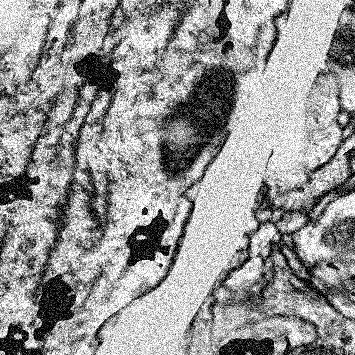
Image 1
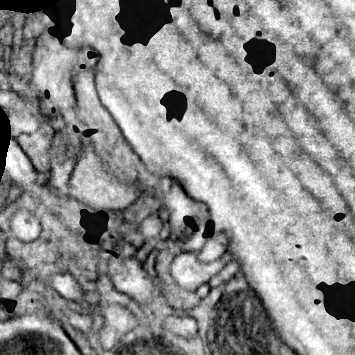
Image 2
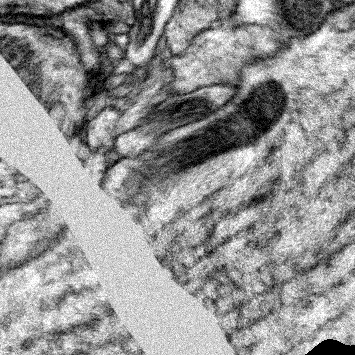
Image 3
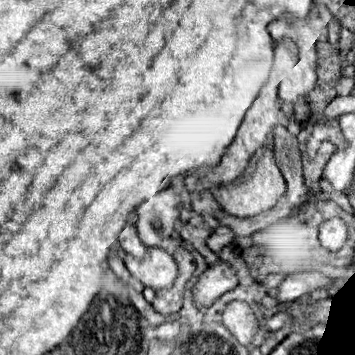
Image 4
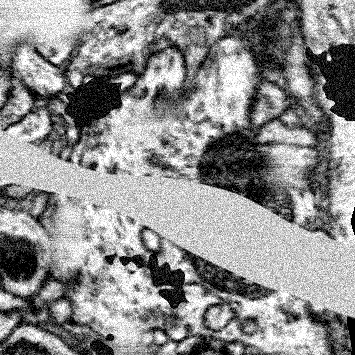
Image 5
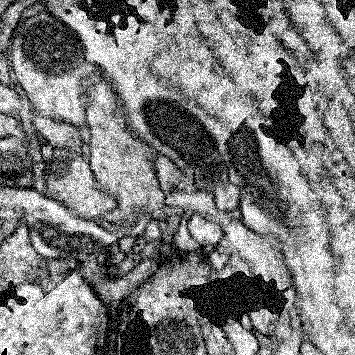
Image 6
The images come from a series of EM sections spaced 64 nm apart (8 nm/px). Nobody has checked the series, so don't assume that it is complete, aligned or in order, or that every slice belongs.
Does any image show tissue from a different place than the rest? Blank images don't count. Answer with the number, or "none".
5

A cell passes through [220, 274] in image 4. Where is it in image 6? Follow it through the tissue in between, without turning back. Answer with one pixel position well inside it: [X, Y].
[57, 233]

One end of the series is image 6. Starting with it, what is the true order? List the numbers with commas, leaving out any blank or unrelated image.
6, 3, 1, 2, 4

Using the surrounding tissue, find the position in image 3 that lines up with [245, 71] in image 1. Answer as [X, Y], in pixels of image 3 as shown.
[271, 76]

